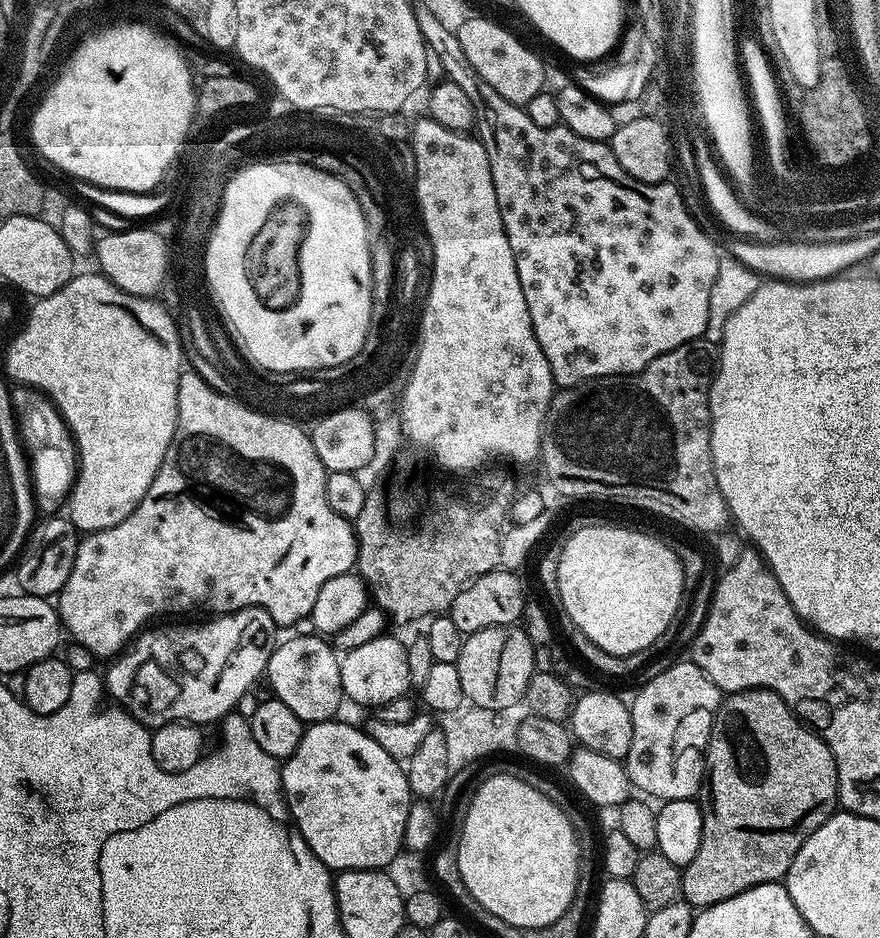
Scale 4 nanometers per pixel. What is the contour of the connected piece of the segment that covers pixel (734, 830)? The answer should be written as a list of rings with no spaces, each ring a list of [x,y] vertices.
[[[750,688],[747,692],[734,692],[725,695],[720,701],[720,708],[712,718],[712,733],[708,735],[708,751],[704,758],[705,774],[703,787],[708,792],[708,804],[703,805],[702,842],[698,842],[698,854],[683,865],[680,873],[680,896],[693,909],[703,910],[718,902],[726,902],[726,898],[734,898],[746,890],[759,884],[774,884],[787,877],[790,866],[802,850],[806,838],[818,830],[837,811],[840,795],[838,794],[838,770],[834,762],[834,754],[830,754],[830,746],[821,736],[817,736],[800,717],[794,715],[788,703],[778,694],[767,692],[764,688]]]

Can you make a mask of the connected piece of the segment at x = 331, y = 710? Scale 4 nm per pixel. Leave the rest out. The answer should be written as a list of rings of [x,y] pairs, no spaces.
[[[319,634],[312,636],[292,636],[289,640],[281,639],[276,648],[270,654],[266,680],[272,687],[271,695],[275,699],[286,702],[294,714],[303,720],[305,725],[317,724],[323,720],[333,719],[340,708],[340,703],[345,703],[344,687],[342,686],[342,670],[340,669],[341,657],[338,655],[336,648],[325,637]]]

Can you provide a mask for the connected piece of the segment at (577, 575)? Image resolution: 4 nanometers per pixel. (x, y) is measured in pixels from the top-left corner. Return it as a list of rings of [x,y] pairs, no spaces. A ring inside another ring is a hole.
[[[609,524],[590,526],[563,541],[557,564],[557,582],[555,595],[574,627],[590,638],[590,642],[615,656],[634,654],[653,647],[657,643],[655,640],[671,626],[680,608],[680,599],[686,596],[682,566],[671,543],[663,544],[648,532],[635,532],[626,526],[612,527]]]

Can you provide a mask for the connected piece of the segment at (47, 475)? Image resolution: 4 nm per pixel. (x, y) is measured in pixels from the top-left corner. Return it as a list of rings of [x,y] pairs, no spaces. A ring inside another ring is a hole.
[[[27,386],[13,387],[11,394],[12,411],[16,414],[18,431],[30,461],[36,507],[44,514],[59,513],[69,499],[72,485],[76,483],[78,449],[74,437],[49,397]]]

